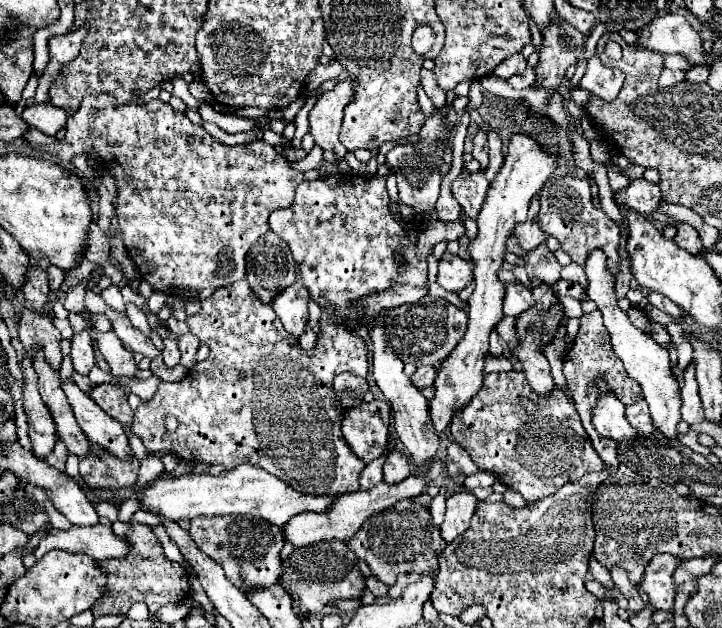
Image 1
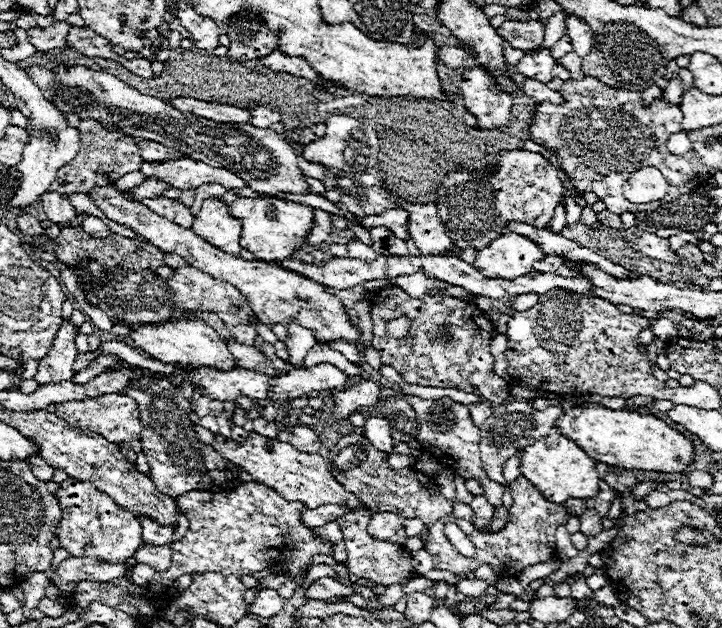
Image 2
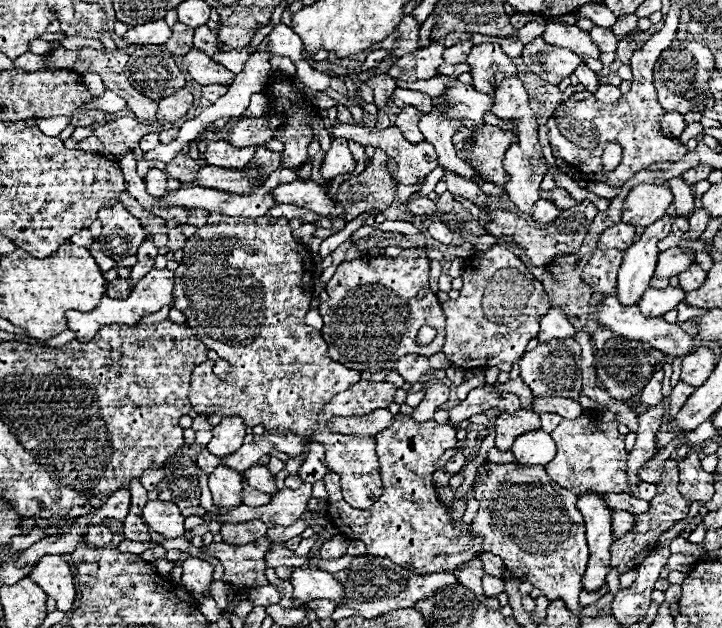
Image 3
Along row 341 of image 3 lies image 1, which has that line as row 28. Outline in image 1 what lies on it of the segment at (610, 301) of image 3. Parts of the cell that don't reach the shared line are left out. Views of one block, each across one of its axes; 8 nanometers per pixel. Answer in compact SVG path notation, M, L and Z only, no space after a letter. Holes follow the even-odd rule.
M668 14L656 16L650 24L634 30L638 34L638 46L644 50L652 50L660 56L668 54L684 54L690 62L702 64L702 40L698 32L690 26L686 16Z

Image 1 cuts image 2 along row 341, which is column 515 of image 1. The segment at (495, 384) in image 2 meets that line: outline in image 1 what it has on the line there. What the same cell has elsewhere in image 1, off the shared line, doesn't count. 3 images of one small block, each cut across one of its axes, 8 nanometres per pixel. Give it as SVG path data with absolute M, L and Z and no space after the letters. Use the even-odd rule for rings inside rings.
M510 370L510 372L486 374L480 392L468 402L468 408L464 408L464 412L456 412L456 416L452 418L450 432L452 432L454 442L470 454L472 462L480 470L494 472L502 484L520 492L528 504L534 504L546 496L556 494L566 482L578 480L580 476L584 476L588 472L600 472L600 470L608 468L600 460L586 430L582 428L582 420L580 420L574 404L570 402L568 394L560 386L556 386L548 396L532 398L538 404L538 410L534 414L526 414L524 408L520 408L518 396L522 396L522 394L528 394L528 398L532 398L532 394L534 394L522 372Z

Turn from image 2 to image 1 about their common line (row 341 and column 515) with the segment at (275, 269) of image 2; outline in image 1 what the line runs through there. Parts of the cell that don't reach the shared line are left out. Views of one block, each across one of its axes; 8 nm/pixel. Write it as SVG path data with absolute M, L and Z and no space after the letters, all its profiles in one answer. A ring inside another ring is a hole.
M542 282L538 286L534 286L532 292L536 294L536 304L532 308L524 310L520 316L516 316L514 328L516 328L516 336L518 336L518 346L510 348L510 352L512 352L512 356L516 356L522 362L524 374L526 374L532 390L536 394L548 394L554 388L554 380L550 374L550 364L548 364L542 350L548 346L548 342L552 342L552 338L554 338L554 334L564 318L564 310L562 310L562 304L558 302L550 284Z

